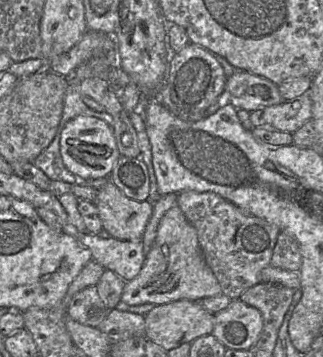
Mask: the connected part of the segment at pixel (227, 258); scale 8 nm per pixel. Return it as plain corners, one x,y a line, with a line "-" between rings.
184,191
176,204
196,229
206,263
217,278
222,294
240,300
247,289
262,283
260,273
270,265
280,229
264,219
251,216
213,192

